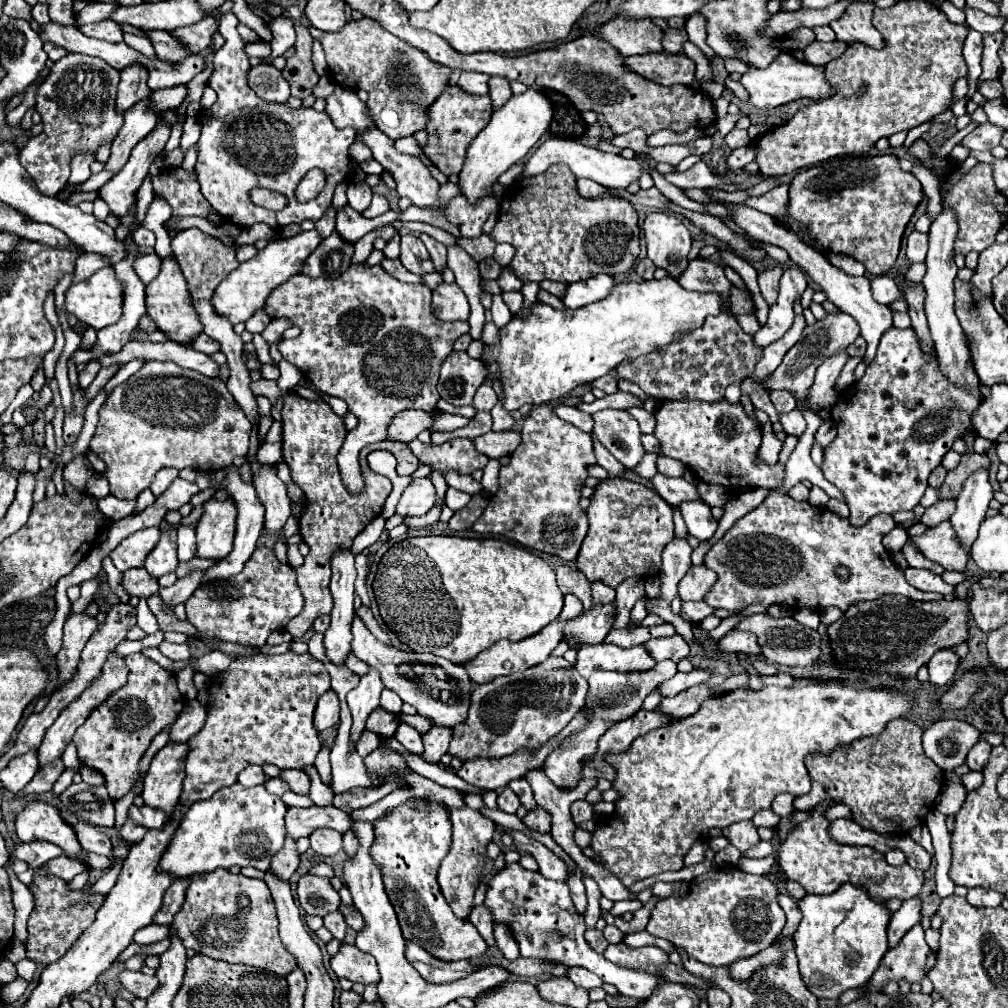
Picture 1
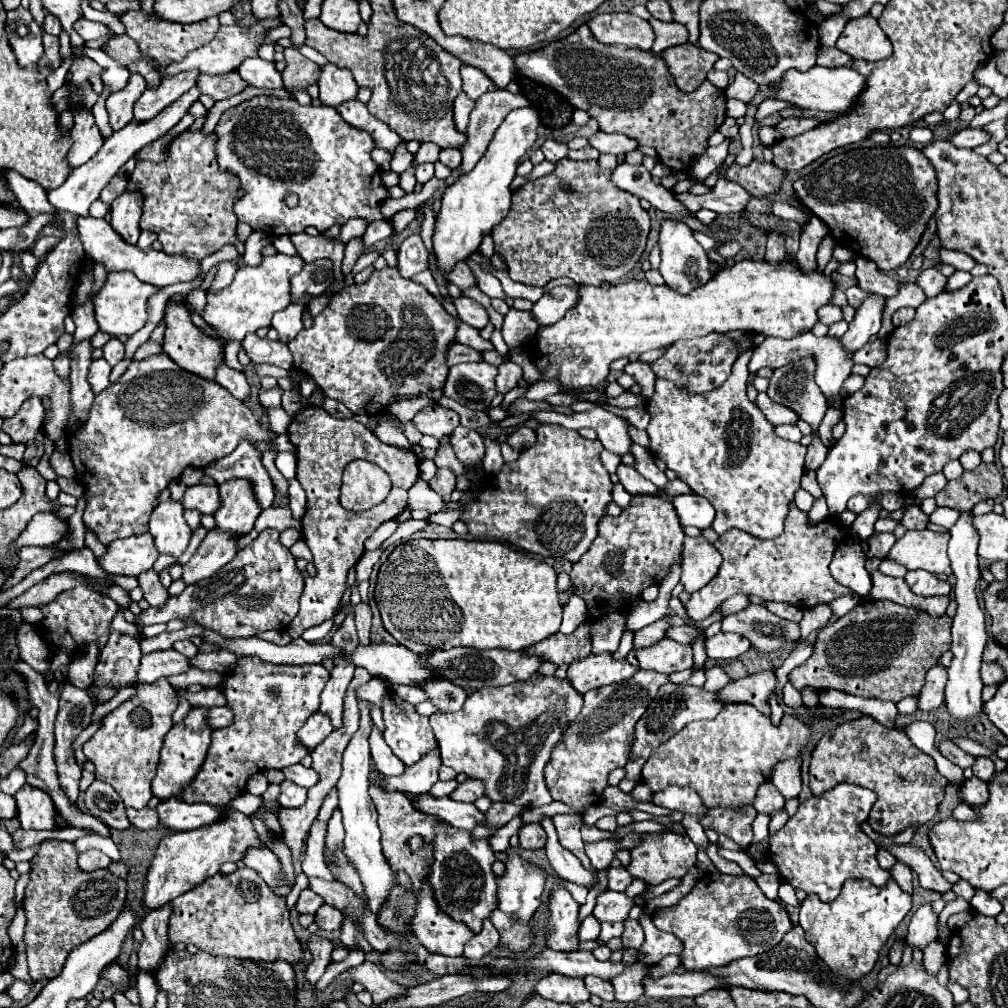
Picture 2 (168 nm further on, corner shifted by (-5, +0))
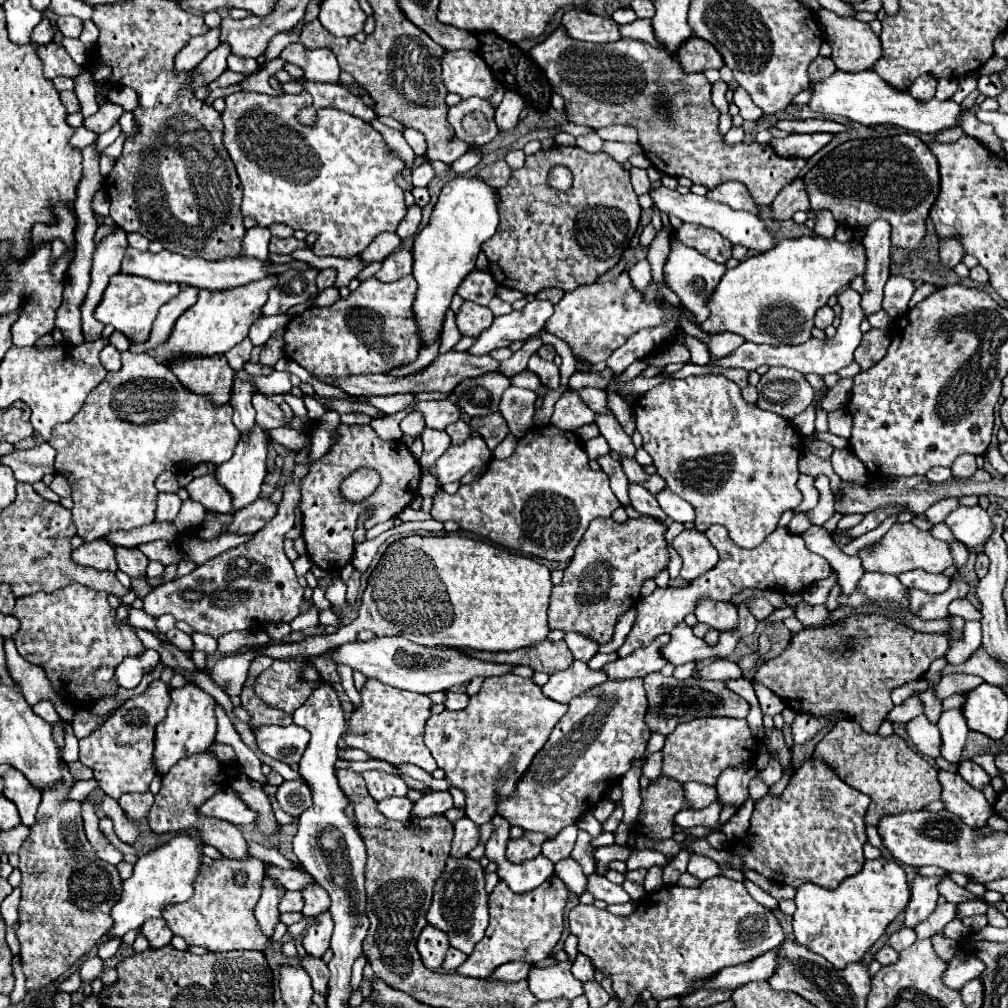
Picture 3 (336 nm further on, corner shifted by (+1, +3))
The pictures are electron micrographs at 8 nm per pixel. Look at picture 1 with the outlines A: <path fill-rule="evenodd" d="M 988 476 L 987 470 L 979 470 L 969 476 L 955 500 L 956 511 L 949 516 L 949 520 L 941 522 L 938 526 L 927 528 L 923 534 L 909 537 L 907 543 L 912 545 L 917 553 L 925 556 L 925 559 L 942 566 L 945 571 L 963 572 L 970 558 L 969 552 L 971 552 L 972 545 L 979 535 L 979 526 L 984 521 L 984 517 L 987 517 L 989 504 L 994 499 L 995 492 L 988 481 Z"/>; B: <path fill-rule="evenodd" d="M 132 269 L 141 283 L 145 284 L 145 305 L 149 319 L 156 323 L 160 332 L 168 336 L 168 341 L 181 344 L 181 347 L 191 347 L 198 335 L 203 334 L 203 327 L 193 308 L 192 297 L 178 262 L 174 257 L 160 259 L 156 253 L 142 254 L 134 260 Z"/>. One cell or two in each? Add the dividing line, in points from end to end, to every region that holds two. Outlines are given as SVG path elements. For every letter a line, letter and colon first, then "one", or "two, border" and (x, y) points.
A: two, border (949, 520), (948, 522), (951, 525), (956, 540), (968, 553)
B: two, border (161, 259), (158, 274), (145, 285)

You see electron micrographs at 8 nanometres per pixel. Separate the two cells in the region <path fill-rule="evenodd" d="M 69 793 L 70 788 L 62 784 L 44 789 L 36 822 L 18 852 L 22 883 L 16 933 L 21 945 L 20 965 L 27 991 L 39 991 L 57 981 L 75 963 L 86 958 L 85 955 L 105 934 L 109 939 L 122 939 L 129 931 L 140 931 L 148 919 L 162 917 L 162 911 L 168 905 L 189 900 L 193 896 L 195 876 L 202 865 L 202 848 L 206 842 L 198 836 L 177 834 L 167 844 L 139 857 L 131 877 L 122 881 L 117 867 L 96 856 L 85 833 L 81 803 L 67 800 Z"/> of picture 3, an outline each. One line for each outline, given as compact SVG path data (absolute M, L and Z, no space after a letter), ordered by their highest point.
M62 784L47 787L42 792L36 822L19 848L19 871L22 876L21 902L18 907L19 921L16 928L20 947L20 965L25 975L27 991L39 991L54 983L75 963L86 958L111 929L111 909L119 901L122 892L122 878L114 865L96 856L89 843L82 818L80 801L67 800L70 788Z
M177 834L167 844L139 857L131 877L123 880L119 901L111 909L113 925L107 931L107 937L122 939L129 931L138 932L148 919L162 917L162 911L168 905L189 900L193 896L195 876L202 865L202 848L205 844L198 836Z

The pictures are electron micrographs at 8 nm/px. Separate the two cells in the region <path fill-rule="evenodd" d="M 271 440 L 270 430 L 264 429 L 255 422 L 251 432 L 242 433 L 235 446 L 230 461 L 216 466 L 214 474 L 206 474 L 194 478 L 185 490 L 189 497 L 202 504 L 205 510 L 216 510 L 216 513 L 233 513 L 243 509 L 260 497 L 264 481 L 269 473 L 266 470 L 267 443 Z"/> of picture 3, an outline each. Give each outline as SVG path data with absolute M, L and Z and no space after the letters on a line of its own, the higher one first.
M255 422L254 429L251 429L251 432L241 434L231 460L216 466L216 470L214 470L216 480L219 480L221 486L232 495L234 512L238 511L238 509L243 509L243 507L253 503L260 497L263 483L268 479L265 476L269 475L265 465L269 440L271 440L270 430L264 429Z
M206 474L194 478L187 487L185 487L189 497L202 504L205 510L216 510L216 513L233 513L232 495L227 492L216 475Z

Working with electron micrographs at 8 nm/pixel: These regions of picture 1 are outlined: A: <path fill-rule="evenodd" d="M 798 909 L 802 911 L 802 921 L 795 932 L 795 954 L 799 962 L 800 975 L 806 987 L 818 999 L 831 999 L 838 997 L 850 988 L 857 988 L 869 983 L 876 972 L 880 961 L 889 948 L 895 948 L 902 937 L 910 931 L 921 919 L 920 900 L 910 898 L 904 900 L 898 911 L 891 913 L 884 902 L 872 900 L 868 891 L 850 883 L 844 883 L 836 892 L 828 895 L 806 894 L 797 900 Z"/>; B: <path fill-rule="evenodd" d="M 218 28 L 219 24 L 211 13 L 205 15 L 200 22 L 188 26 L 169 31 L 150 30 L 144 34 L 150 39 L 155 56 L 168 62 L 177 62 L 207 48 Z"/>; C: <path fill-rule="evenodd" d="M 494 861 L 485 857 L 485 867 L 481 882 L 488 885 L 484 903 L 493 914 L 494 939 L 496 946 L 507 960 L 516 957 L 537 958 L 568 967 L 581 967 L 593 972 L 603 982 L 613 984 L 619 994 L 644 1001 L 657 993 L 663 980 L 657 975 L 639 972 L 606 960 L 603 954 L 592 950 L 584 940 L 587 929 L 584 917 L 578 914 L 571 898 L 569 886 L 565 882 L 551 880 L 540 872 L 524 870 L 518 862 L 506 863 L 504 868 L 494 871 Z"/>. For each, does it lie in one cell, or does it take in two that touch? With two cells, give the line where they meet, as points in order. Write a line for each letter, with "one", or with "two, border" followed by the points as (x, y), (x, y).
A: two, border (891, 913), (886, 926), (886, 938), (889, 947)
B: two, border (169, 31), (179, 43), (189, 54)
C: two, border (495, 922), (503, 921), (507, 925), (518, 945), (520, 954)

